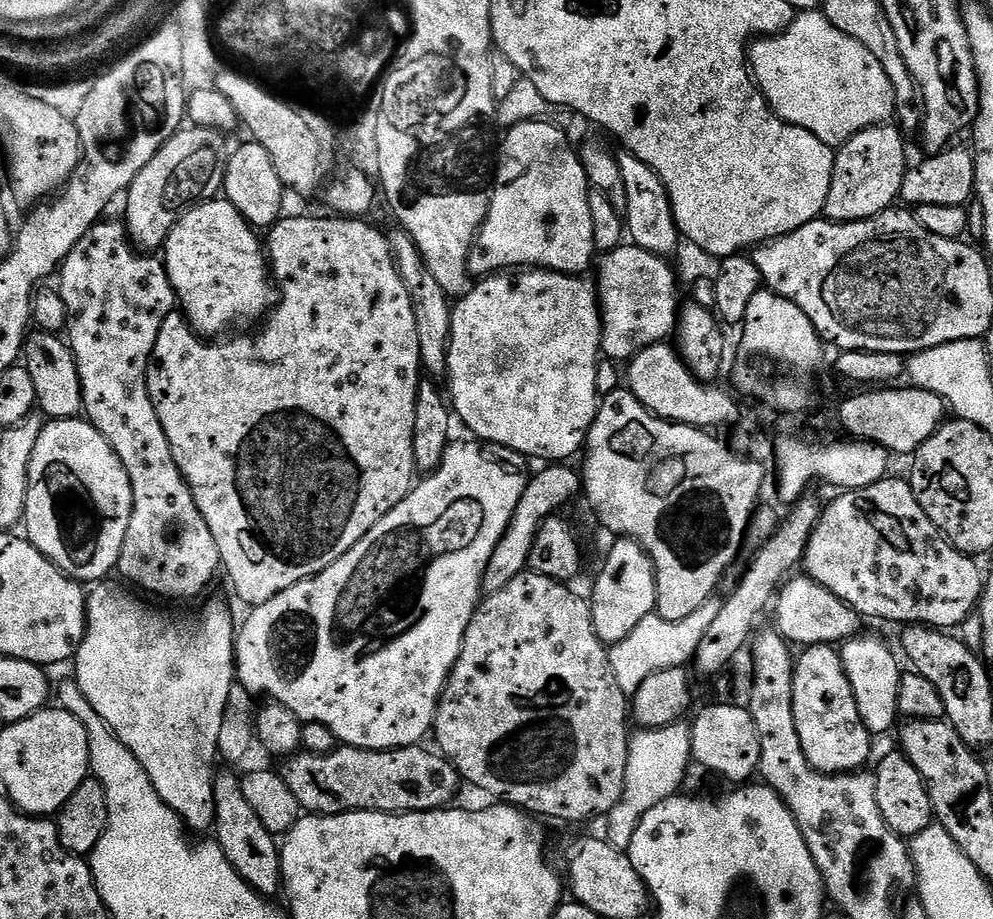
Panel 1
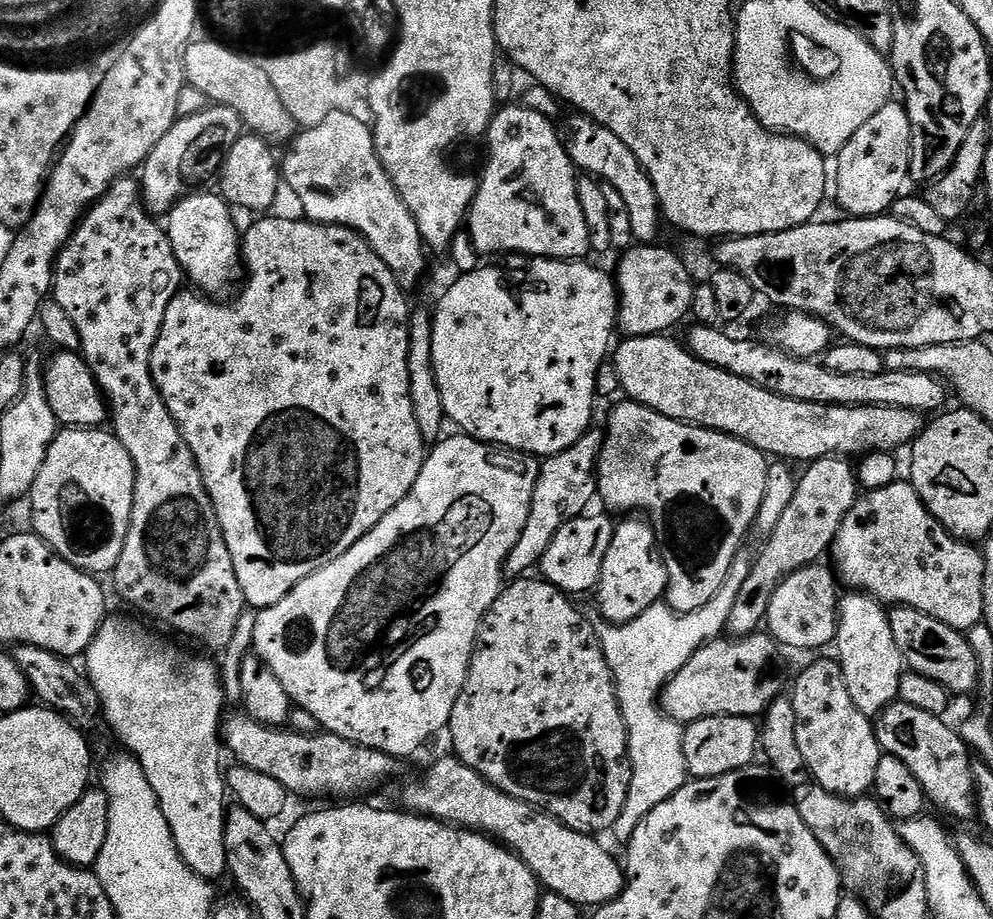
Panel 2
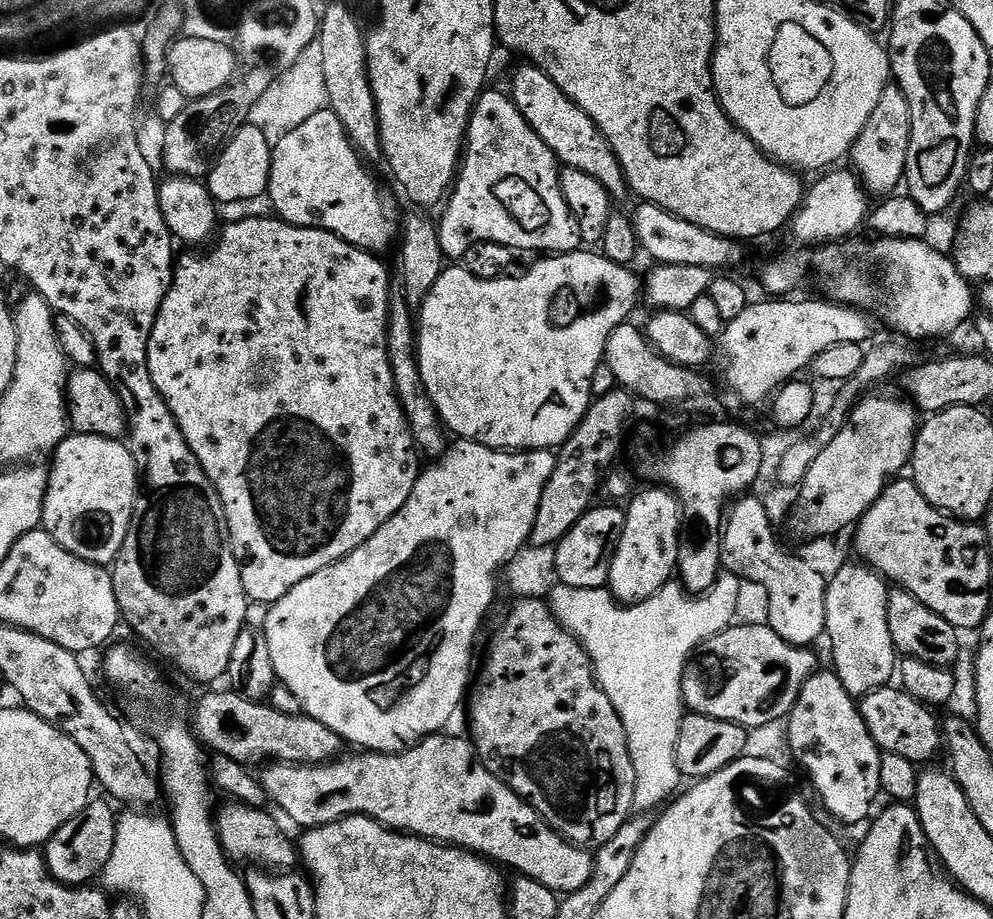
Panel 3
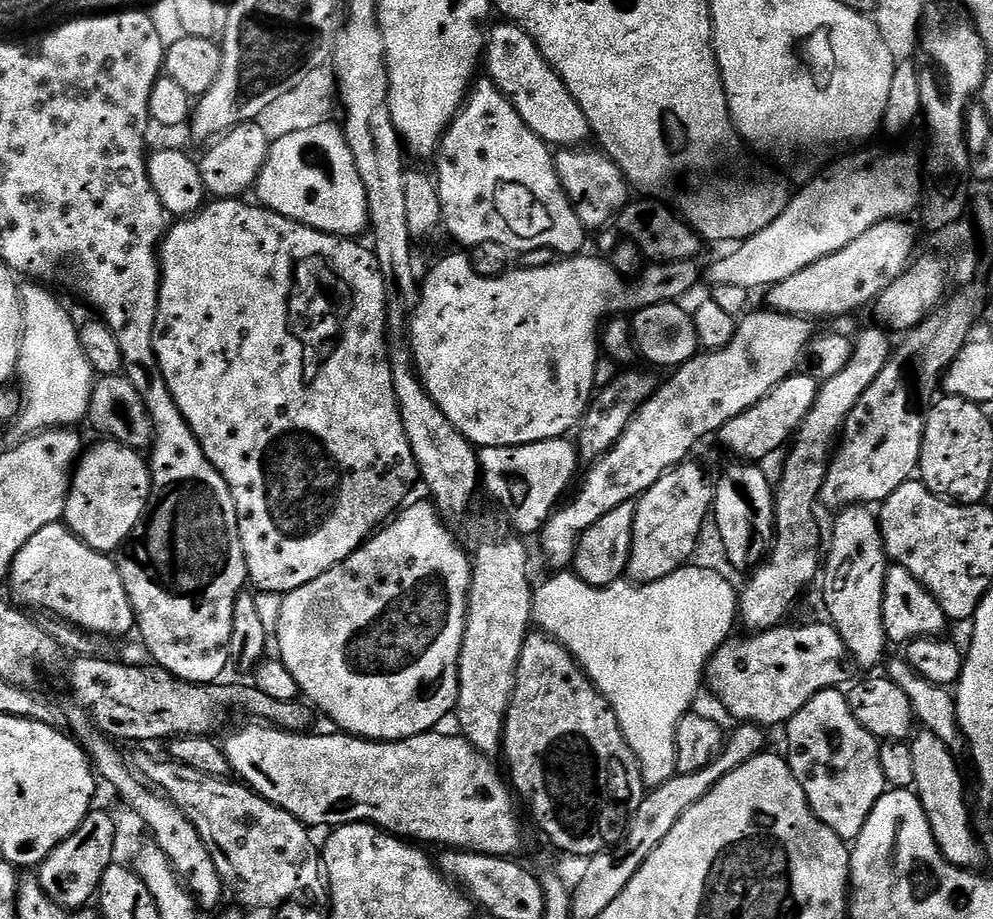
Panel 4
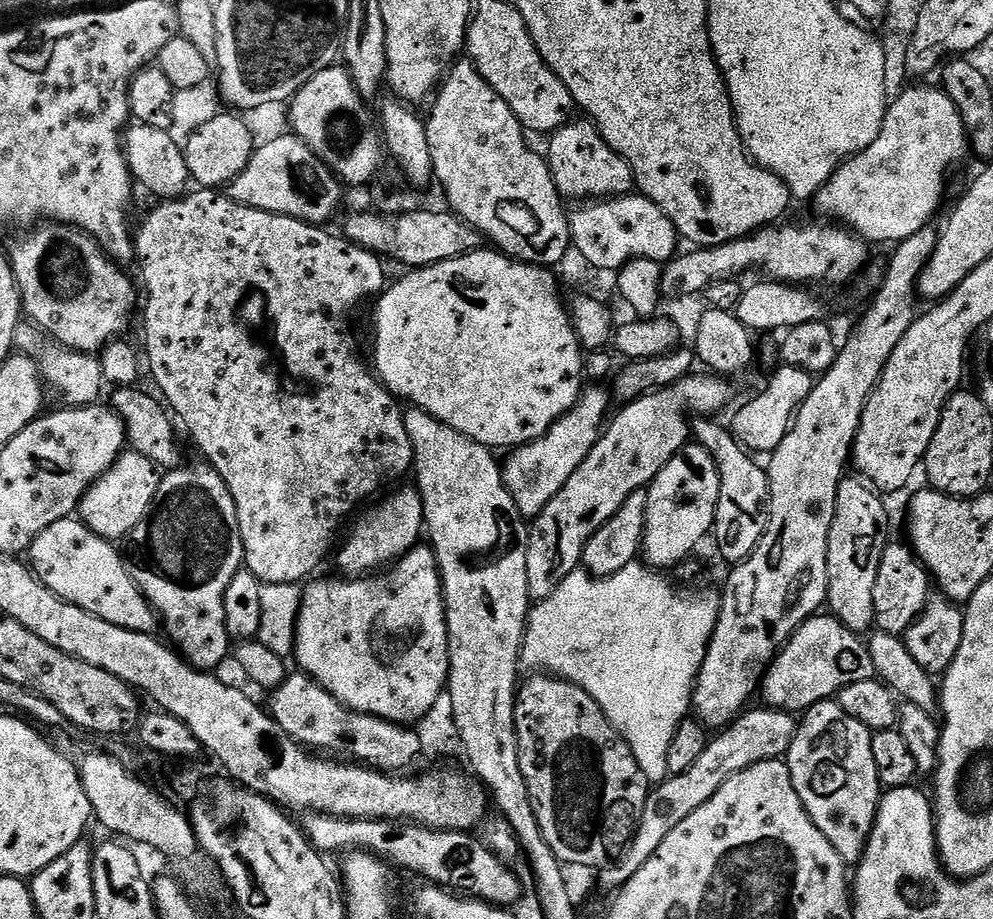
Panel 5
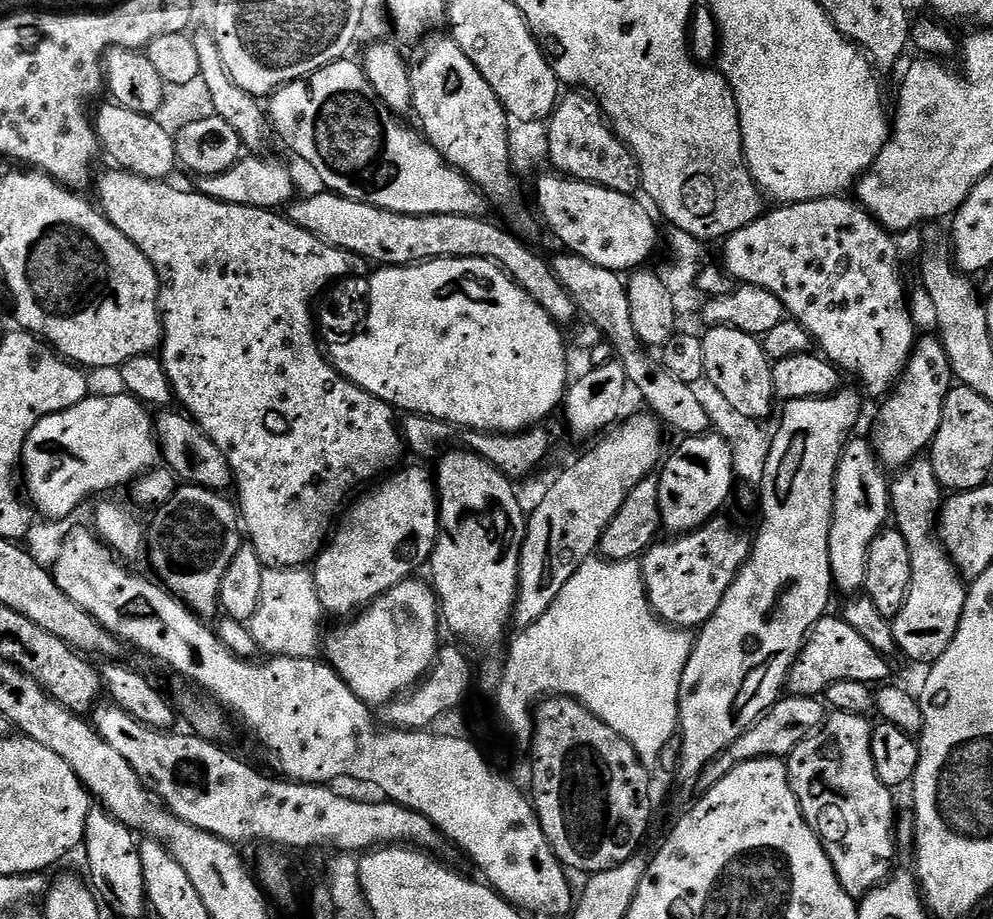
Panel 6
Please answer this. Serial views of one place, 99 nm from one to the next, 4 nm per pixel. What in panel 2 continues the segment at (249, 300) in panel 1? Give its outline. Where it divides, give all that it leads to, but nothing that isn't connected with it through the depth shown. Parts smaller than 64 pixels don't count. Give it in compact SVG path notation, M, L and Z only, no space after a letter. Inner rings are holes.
M189 194L177 202L167 213L166 231L181 273L187 279L189 276L201 293L213 294L222 291L231 282L236 264L238 268L241 263L242 236L239 231L236 233L236 224L232 221L233 209L223 195L204 195L208 194Z

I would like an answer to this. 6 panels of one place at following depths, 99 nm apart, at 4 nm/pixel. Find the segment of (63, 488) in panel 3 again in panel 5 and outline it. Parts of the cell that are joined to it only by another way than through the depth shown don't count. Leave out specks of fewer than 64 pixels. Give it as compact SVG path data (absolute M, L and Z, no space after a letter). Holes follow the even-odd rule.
M131 450L121 452L110 468L86 490L80 500L79 519L103 540L123 541L148 515L160 485L161 475L161 469L154 462L150 462L150 458L142 458L142 454Z

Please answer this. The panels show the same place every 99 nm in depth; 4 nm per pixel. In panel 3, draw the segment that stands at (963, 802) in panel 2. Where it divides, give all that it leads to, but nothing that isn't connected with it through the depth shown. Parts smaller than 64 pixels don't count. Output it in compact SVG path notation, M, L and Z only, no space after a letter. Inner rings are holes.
M899 686L879 688L870 694L859 697L858 703L860 705L862 718L866 722L870 734L874 738L874 742L880 747L881 753L889 752L890 754L902 754L902 758L906 758L909 762L917 766L927 765L929 762L935 761L932 759L934 759L936 755L941 755L941 721L938 719L937 713L929 708L928 705L919 704L917 700L914 699L909 692L904 691L903 688Z

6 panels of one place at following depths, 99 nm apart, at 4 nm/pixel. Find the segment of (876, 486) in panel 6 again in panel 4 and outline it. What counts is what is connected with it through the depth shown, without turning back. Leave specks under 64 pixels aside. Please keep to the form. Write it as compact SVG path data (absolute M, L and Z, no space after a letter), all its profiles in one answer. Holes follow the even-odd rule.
M868 506L842 508L835 516L832 541L829 544L827 541L826 559L822 564L827 619L842 638L849 657L859 667L861 664L864 668L872 668L880 659L885 659L884 647L890 644L882 622L884 576L890 564L884 555L884 544L880 541L880 522L877 513Z

